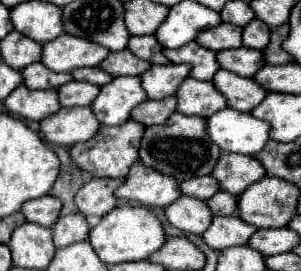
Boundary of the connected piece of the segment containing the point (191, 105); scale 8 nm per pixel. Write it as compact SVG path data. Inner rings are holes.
M187 77L179 85L175 97L177 97L177 111L183 115L197 115L207 119L215 111L227 107L225 97L219 95L211 83L203 83L191 77Z

